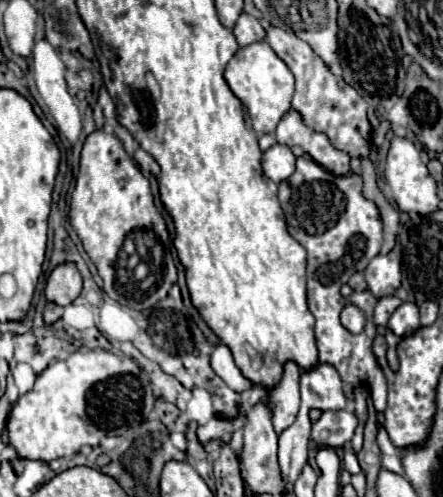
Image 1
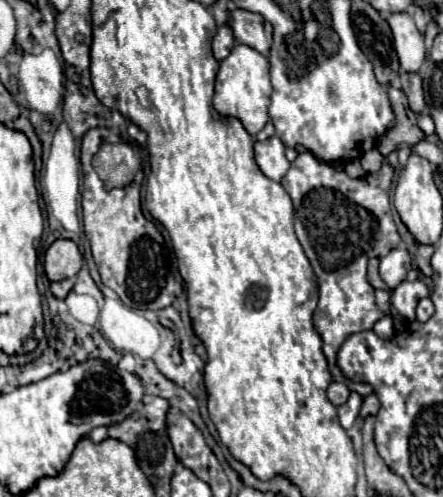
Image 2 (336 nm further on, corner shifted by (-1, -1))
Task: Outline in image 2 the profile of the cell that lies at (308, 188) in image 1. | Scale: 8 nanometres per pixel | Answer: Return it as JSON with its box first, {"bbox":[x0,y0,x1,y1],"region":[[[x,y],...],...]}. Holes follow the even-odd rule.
{"bbox":[280,152,400,396],"region":[[[300,152],[280,182],[294,202],[296,236],[318,278],[320,300],[312,320],[322,338],[324,356],[328,358],[334,380],[344,382],[360,396],[372,394],[372,388],[368,384],[348,382],[336,364],[336,352],[350,334],[372,330],[374,322],[384,316],[378,312],[374,288],[366,280],[366,264],[370,256],[386,256],[390,250],[400,246],[400,234],[392,220],[388,196],[392,178],[394,168],[388,164],[382,164],[374,174],[354,180],[346,172],[338,172],[330,164],[316,160],[314,154]]]}

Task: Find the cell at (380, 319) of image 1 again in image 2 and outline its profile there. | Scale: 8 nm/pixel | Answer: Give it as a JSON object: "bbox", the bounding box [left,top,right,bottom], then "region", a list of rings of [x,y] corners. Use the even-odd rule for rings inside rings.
{"bbox":[376,290,392,316],"region":[[[376,290],[376,304],[378,304],[378,308],[380,308],[386,316],[390,316],[390,314],[392,314],[390,294],[392,294],[392,290]]]}

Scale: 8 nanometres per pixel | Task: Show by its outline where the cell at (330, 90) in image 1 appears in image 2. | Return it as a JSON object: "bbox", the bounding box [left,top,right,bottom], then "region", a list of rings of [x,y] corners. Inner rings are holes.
{"bbox":[230,10,272,56],"region":[[[232,10],[230,26],[238,44],[246,44],[264,56],[268,54],[268,48],[272,48],[272,24],[268,24],[260,14]]]}

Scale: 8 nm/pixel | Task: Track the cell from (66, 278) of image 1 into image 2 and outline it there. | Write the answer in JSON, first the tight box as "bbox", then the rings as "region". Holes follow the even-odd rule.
{"bbox":[44,240,82,282],"region":[[[56,240],[46,250],[44,270],[50,282],[74,278],[82,268],[82,254],[72,240]]]}

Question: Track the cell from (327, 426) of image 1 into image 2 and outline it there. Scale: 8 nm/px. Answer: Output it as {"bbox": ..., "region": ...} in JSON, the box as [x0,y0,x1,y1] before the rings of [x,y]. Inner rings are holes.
{"bbox":[338,392,362,430],"region":[[[356,392],[350,394],[350,398],[348,398],[346,404],[338,406],[338,418],[340,418],[340,424],[342,424],[344,430],[350,430],[352,428],[354,420],[358,418],[360,406],[362,406],[362,396],[356,394]]]}

